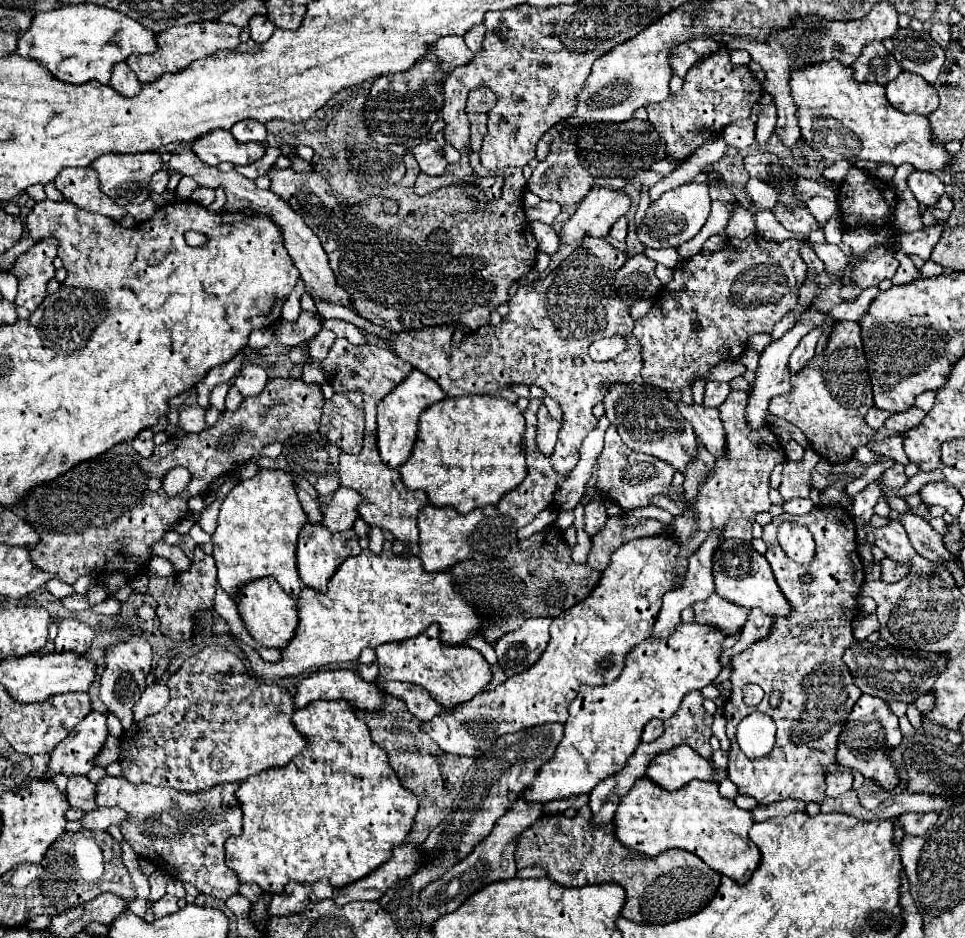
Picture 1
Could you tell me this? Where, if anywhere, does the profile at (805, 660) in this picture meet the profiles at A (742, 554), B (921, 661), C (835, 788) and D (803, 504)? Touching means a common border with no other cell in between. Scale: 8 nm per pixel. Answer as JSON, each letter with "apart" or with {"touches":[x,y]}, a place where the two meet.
{"A":{"touches":[779,589]},"B":{"touches":[849,669]},"C":{"touches":[825,783]},"D":{"touches":[798,514]}}

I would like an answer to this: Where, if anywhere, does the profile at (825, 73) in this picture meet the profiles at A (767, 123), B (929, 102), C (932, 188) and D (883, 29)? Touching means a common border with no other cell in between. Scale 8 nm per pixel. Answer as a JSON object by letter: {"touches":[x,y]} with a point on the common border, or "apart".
{"A":"apart","B":{"touches":[899,109]},"C":{"touches":[926,171]},"D":{"touches":[790,88]}}

